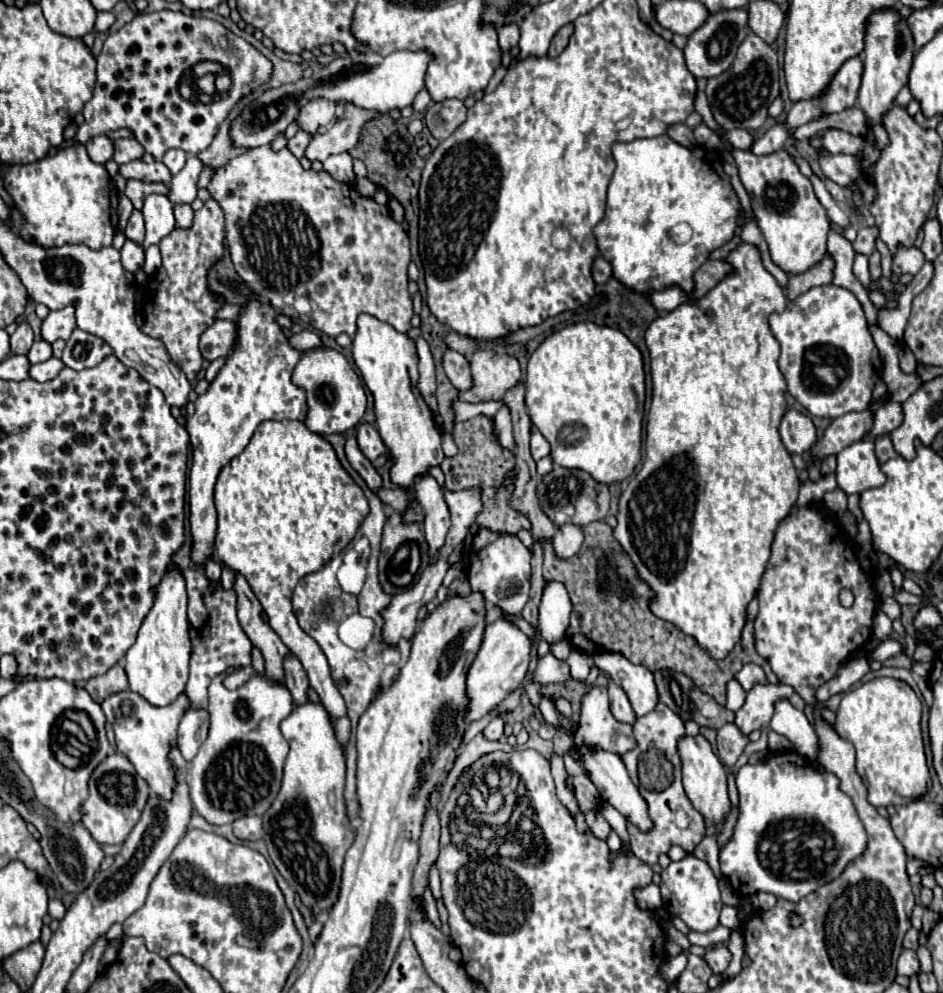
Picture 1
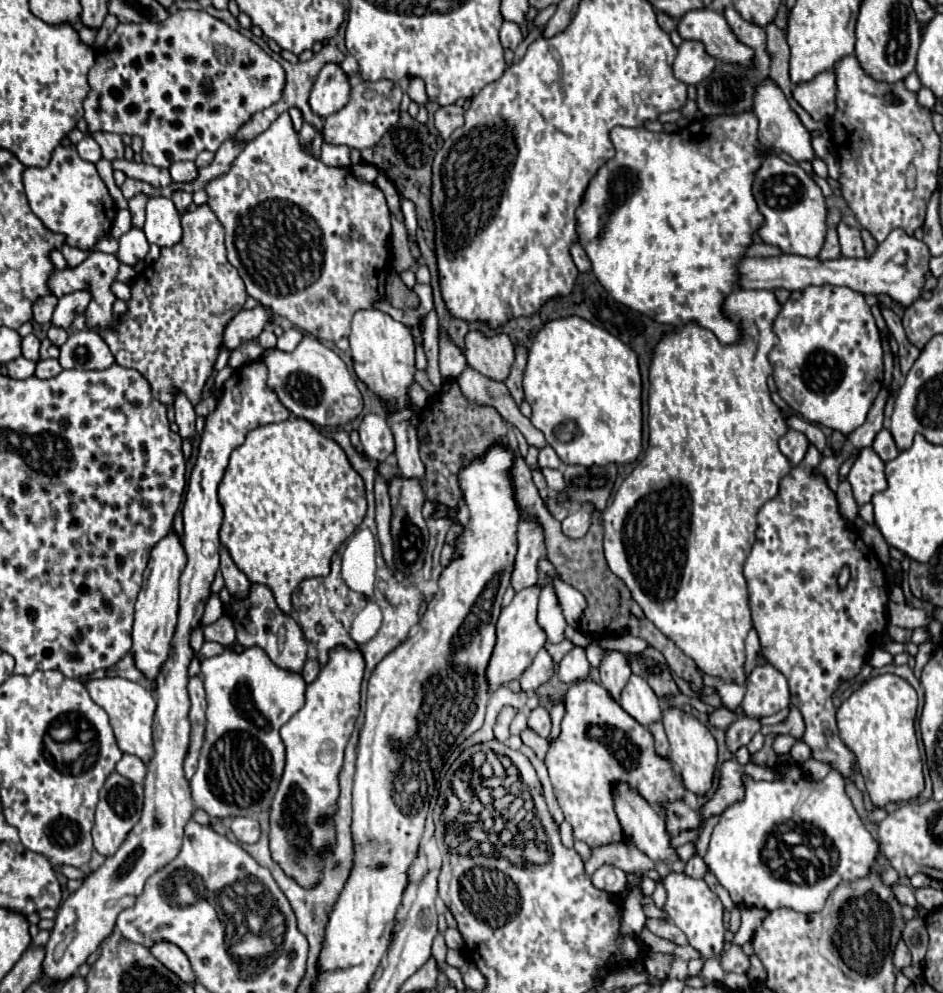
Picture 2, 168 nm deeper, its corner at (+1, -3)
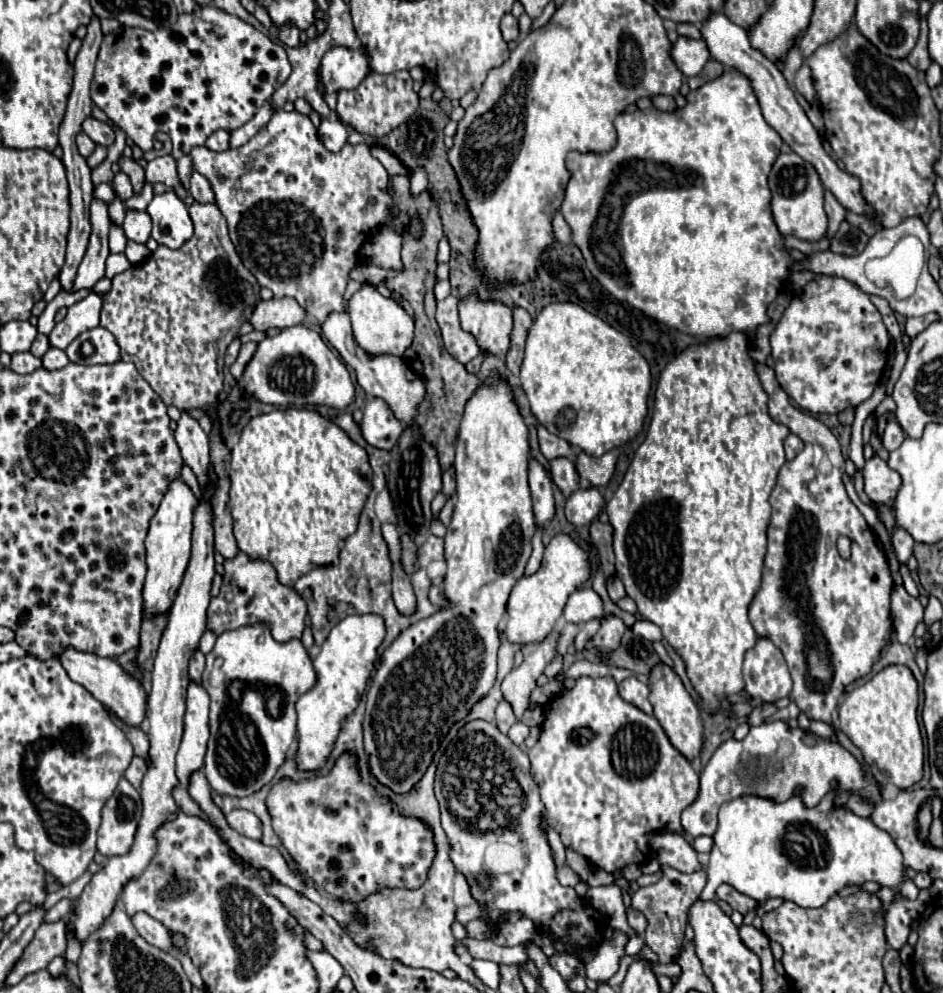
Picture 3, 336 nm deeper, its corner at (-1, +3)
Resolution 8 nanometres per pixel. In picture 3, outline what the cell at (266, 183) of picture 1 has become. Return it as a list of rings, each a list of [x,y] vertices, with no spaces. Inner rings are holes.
[[[278,109],[274,113],[274,117],[270,119],[270,123],[264,129],[260,129],[248,143],[244,143],[244,145],[240,145],[236,149],[220,151],[220,153],[210,151],[208,147],[202,145],[202,147],[192,149],[190,157],[194,161],[194,169],[210,181],[210,185],[212,185],[212,189],[216,193],[216,205],[222,211],[222,215],[226,217],[226,221],[228,221],[230,239],[232,239],[238,255],[242,257],[246,269],[250,269],[250,273],[258,279],[260,285],[268,287],[274,293],[274,297],[294,297],[308,311],[308,315],[316,317],[320,323],[324,323],[328,313],[344,311],[342,301],[344,301],[344,289],[346,289],[346,283],[348,283],[348,273],[350,273],[352,267],[358,265],[358,259],[362,259],[360,253],[358,253],[358,247],[368,239],[368,233],[372,233],[378,227],[378,223],[388,221],[388,207],[394,205],[392,195],[388,191],[390,177],[388,177],[386,169],[382,167],[382,163],[376,157],[372,157],[370,147],[366,143],[360,143],[360,145],[346,143],[344,149],[340,149],[340,153],[332,153],[320,143],[318,135],[316,135],[316,127],[308,119],[308,115],[302,115],[298,111],[286,113],[284,109]]]

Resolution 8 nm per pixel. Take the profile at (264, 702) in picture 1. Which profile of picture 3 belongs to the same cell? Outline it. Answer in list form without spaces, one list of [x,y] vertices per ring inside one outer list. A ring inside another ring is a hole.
[[[264,623],[242,625],[240,629],[218,635],[214,649],[206,655],[202,685],[210,693],[210,741],[204,773],[212,789],[220,795],[246,797],[272,781],[284,763],[296,735],[296,701],[316,683],[312,659],[300,639],[278,643]]]

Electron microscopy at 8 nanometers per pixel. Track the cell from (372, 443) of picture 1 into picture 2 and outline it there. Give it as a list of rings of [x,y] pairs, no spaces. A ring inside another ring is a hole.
[[[378,413],[366,415],[360,423],[358,433],[360,433],[362,451],[368,459],[384,461],[394,451],[394,435],[384,415]]]

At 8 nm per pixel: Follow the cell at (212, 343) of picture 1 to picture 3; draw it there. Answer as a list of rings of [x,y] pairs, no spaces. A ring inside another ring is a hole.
[[[282,297],[282,299],[270,299],[258,303],[258,307],[252,313],[250,323],[254,325],[256,331],[266,331],[270,327],[276,329],[286,329],[292,325],[302,325],[306,321],[304,309],[300,309],[298,301],[292,301],[292,297]]]

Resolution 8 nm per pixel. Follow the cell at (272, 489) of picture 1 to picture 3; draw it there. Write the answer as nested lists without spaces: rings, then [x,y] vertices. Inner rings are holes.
[[[296,407],[252,417],[244,425],[238,445],[232,449],[228,475],[232,481],[230,509],[234,537],[240,551],[248,553],[252,559],[274,563],[278,579],[284,585],[294,585],[304,573],[316,567],[336,565],[340,545],[356,531],[360,511],[372,489],[372,469],[366,449],[354,443],[346,431],[318,411]]]

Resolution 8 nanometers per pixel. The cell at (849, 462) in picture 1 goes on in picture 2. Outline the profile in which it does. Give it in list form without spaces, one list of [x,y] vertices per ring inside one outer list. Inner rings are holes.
[[[860,449],[848,473],[848,483],[852,485],[854,499],[858,505],[870,503],[874,493],[886,489],[882,459],[872,449]]]

